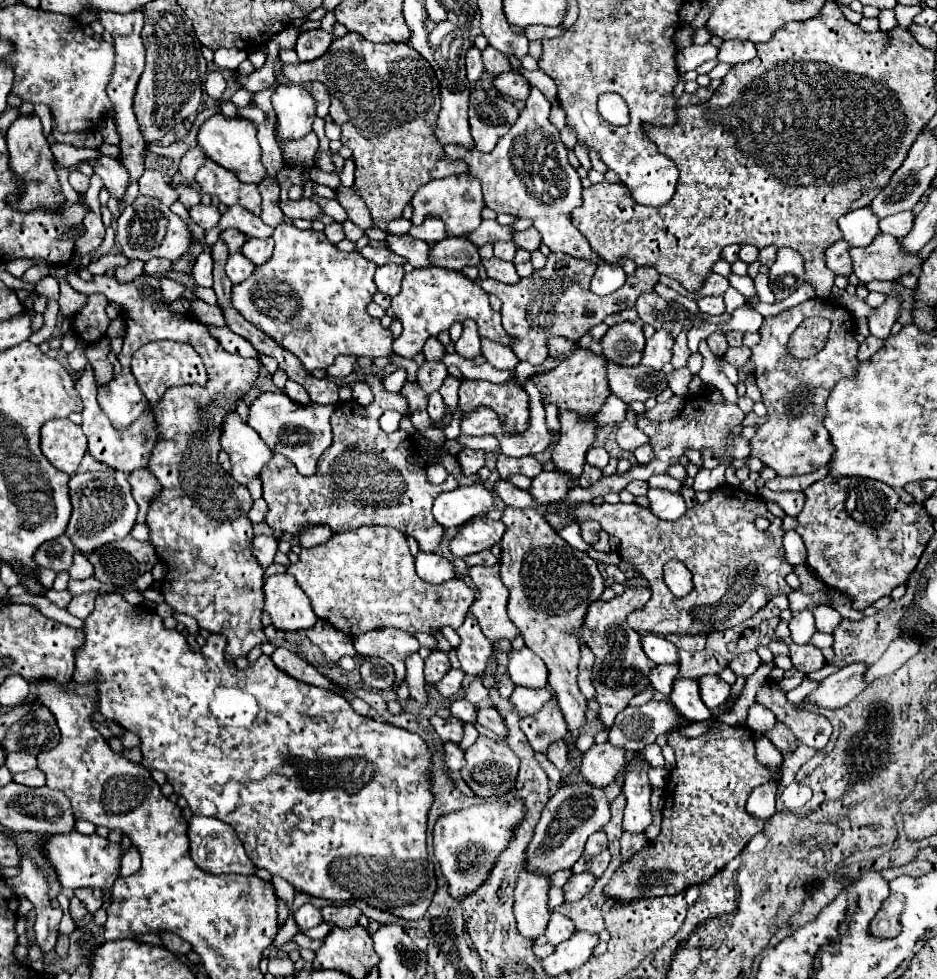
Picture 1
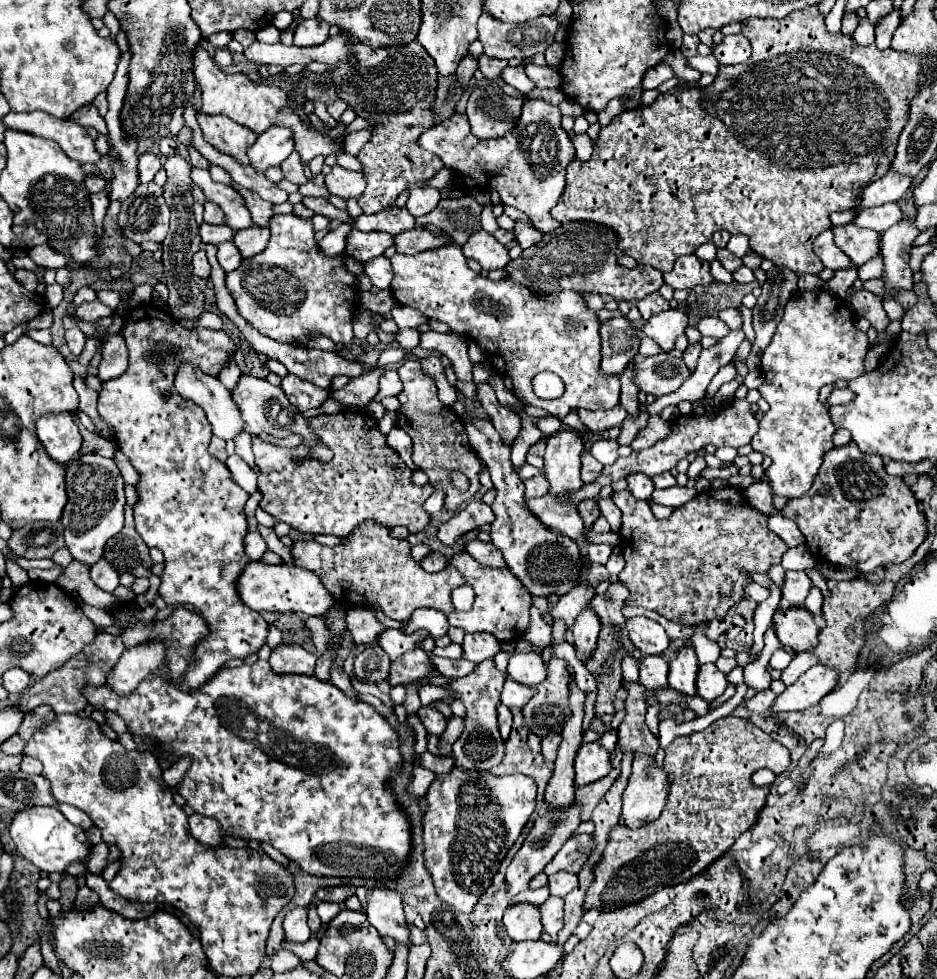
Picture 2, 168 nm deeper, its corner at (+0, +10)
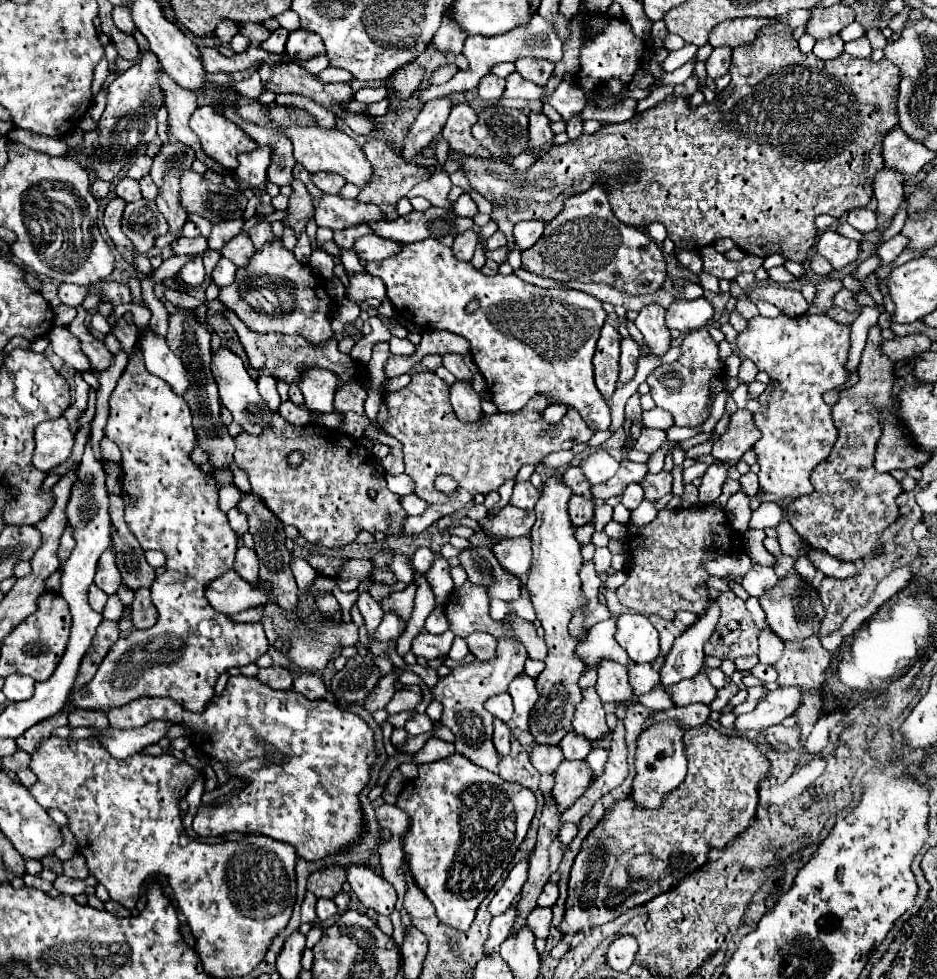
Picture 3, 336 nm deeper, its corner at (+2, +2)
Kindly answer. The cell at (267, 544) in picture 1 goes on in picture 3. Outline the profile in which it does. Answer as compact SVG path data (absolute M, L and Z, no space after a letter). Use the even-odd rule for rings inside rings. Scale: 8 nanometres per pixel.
M238 548L236 552L236 562L234 562L234 572L246 580L248 584L258 586L258 556L252 548Z

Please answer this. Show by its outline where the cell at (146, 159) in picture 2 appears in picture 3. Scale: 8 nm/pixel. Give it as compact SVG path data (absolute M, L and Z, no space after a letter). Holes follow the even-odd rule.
M142 154L134 160L134 164L130 166L128 170L128 176L134 178L134 180L140 180L142 176L146 176L150 172L150 166L152 166L152 158L148 154Z

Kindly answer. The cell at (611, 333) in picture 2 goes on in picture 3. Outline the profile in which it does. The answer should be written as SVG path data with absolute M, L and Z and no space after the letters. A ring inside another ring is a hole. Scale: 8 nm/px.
M604 324L602 334L596 344L594 352L594 374L596 374L596 388L600 390L604 400L610 400L614 390L616 390L616 380L618 380L618 344L622 336L612 324Z

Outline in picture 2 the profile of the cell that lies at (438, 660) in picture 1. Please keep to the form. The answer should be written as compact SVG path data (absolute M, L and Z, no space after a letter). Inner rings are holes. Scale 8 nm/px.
M416 648L416 650L410 650L402 658L392 662L388 682L392 686L410 684L410 682L416 682L416 680L424 680L432 672L434 672L434 664L432 664L430 652Z

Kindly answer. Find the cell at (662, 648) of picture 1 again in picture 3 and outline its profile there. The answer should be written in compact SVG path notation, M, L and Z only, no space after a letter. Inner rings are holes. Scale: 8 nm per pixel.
M620 614L616 618L616 634L614 640L626 650L632 662L652 662L658 656L658 630L650 624L644 614Z

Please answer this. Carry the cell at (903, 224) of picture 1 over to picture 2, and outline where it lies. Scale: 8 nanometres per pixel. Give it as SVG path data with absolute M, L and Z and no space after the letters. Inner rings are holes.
M884 204L858 214L856 224L860 228L872 228L876 232L886 232L890 226L902 220L902 210L898 204Z

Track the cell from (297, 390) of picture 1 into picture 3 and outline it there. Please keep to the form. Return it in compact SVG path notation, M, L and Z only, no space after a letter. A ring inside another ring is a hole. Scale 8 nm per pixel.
M286 400L286 402L280 404L278 414L280 414L284 420L288 420L288 424L292 424L292 426L304 426L304 424L308 424L312 412L310 412L306 406L296 406L296 404L292 404L290 400Z

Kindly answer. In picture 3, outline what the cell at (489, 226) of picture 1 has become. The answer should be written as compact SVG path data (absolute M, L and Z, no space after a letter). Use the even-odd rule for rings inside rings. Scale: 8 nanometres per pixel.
M430 206L424 212L410 212L406 216L398 216L392 222L374 222L368 224L372 232L380 238L410 244L426 238L442 238L446 234L460 234L470 230L474 224L470 218L456 216L454 212L446 212L444 208Z

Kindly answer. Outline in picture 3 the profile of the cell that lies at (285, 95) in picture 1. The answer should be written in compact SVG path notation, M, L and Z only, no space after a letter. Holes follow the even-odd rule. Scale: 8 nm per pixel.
M258 146L254 152L238 156L238 168L234 170L234 180L240 190L262 188L266 182L266 170L270 166L272 150L268 146Z

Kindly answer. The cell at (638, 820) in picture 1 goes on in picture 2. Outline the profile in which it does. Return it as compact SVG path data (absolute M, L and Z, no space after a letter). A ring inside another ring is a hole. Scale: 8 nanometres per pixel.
M622 684L628 688L628 700L626 700L626 718L618 728L618 746L620 750L642 754L642 756L656 756L658 752L658 738L652 736L644 722L646 714L646 688L642 684Z

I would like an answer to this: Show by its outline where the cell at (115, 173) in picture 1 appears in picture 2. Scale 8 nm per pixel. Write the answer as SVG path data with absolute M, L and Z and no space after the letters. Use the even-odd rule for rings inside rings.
M10 112L2 118L6 128L30 132L42 138L50 138L60 144L60 148L66 152L68 158L76 162L94 162L98 164L102 154L96 150L94 140L88 136L86 128L72 120L60 120L54 116L48 116L46 112L30 112L30 114L16 114Z

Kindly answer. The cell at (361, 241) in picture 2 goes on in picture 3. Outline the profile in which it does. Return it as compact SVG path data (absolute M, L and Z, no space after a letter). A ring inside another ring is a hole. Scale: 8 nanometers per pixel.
M358 224L356 228L344 228L344 230L338 230L338 232L334 232L334 242L338 244L338 246L342 246L342 248L352 248L352 244L358 240L358 238L362 238L364 234L370 234L372 230L368 228L368 224Z

